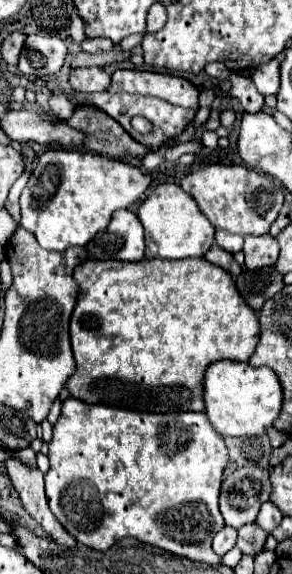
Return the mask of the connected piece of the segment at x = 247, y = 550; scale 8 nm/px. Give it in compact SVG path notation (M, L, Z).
M255 523L251 525L243 525L239 529L239 539L237 539L237 547L245 553L245 555L257 555L263 551L263 543L267 539L267 533L263 529L259 529Z

